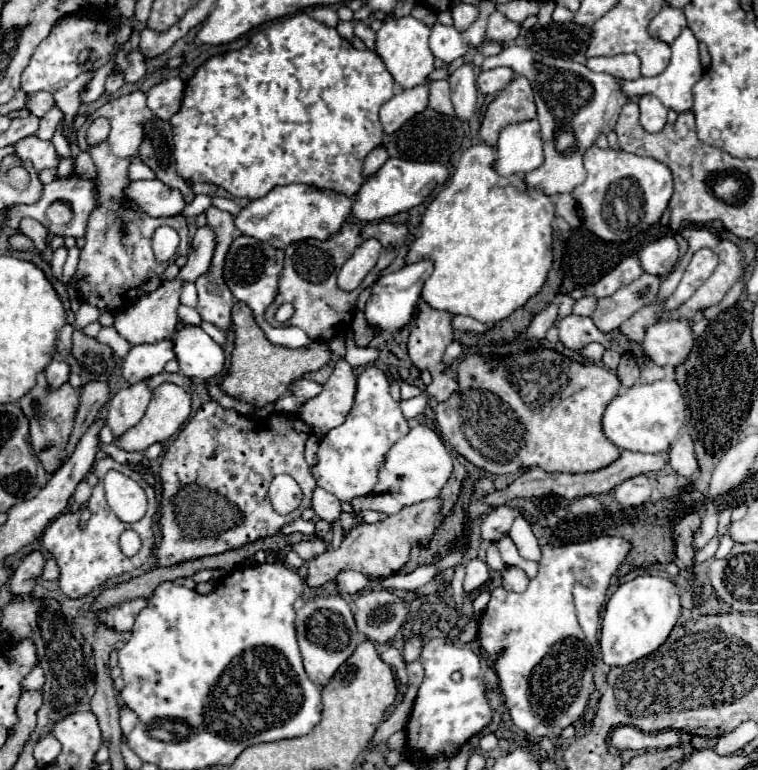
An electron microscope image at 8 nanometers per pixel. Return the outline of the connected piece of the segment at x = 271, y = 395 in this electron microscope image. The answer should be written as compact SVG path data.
M245 303L233 305L231 321L235 327L233 329L235 331L235 347L231 353L229 371L221 379L219 389L223 393L227 393L229 397L253 403L255 407L265 407L265 405L277 401L277 397L287 393L289 385L295 379L321 369L331 357L329 347L325 343L315 343L313 347L301 347L301 349L285 349L285 347L269 343L265 339L263 331L257 327L251 309Z

